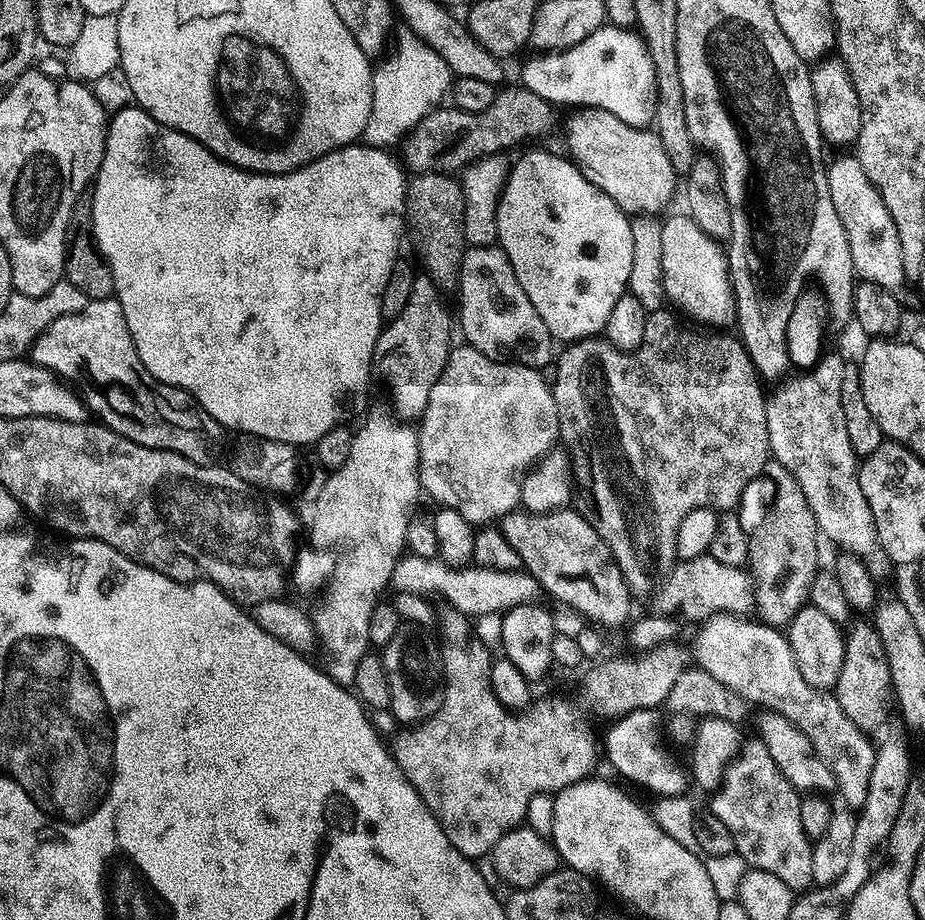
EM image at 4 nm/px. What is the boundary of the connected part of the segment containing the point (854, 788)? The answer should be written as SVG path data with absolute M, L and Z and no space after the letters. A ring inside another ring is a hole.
M721 614L712 616L711 619L703 621L699 625L700 633L696 636L696 652L694 648L695 663L706 674L714 674L722 686L734 690L742 699L748 701L749 705L761 704L761 709L776 712L782 718L786 718L806 738L810 738L810 746L814 746L817 756L821 756L830 766L830 770L836 779L835 791L840 792L840 796L845 800L847 807L852 810L859 808L866 802L866 790L870 790L870 773L874 771L874 758L876 748L871 744L869 737L850 718L846 718L846 713L842 711L842 706L838 706L838 698L831 691L823 688L810 686L806 678L802 678L802 673L798 671L798 662L794 662L794 654L788 645L787 635L781 629L772 628L763 622L755 622L750 618L739 618Z

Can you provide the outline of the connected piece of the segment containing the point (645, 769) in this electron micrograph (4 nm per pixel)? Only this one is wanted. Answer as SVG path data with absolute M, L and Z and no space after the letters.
M644 708L641 712L630 712L627 716L619 717L616 724L608 732L602 748L608 751L608 760L616 772L621 772L628 780L641 784L644 788L656 792L657 797L679 796L690 784L689 777L680 769L680 764L668 753L664 745L664 736L660 733L659 711Z

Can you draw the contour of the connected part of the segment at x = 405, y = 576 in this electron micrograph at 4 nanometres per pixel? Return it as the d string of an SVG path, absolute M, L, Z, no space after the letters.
M405 554L400 557L400 561L394 566L394 574L392 575L391 587L397 593L409 592L418 596L427 596L429 598L437 598L441 596L442 599L448 603L449 609L460 612L462 615L469 618L475 616L492 616L509 612L511 608L517 608L523 604L531 604L537 599L538 585L536 580L529 572L507 572L506 570L490 570L489 568L478 568L469 566L466 568L451 568L449 564L445 564L443 560L437 558L434 560L427 560L421 556L414 556Z

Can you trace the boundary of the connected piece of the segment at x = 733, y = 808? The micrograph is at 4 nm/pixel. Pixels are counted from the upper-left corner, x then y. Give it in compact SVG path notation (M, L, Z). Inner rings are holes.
M753 738L741 743L740 751L720 779L720 787L711 796L710 811L734 834L735 854L744 859L748 868L775 874L796 894L813 887L813 841L802 830L801 793L774 766L774 758L770 758L763 741Z

